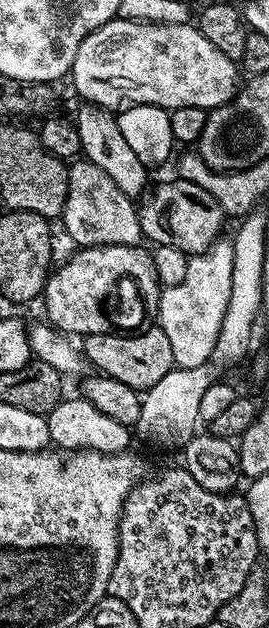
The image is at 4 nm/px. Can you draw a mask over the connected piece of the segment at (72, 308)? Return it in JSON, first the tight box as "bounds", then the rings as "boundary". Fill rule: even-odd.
{"bounds":[42,245,162,335],"boundary":[[[106,245],[105,247],[81,247],[75,252],[69,263],[58,266],[48,277],[42,302],[48,310],[47,322],[57,329],[72,333],[75,327],[84,328],[89,335],[103,335],[112,323],[112,311],[108,302],[116,291],[116,283],[123,279],[132,282],[133,295],[124,295],[120,303],[124,307],[132,307],[141,303],[152,313],[160,310],[160,293],[162,284],[158,273],[154,269],[152,251],[147,246],[137,245]],[[65,327],[65,328],[64,328]]]}

